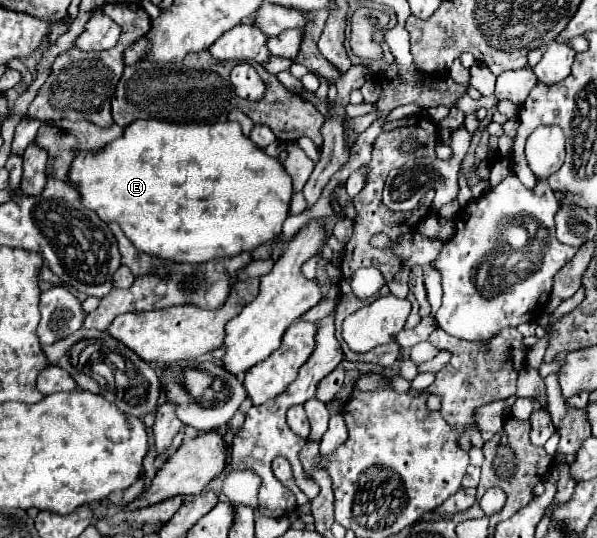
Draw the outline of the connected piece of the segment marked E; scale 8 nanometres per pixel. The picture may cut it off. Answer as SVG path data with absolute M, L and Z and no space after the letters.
M138 119L134 123L130 123L122 137L114 139L112 143L108 143L106 147L98 149L98 151L76 151L70 169L68 169L68 179L70 183L74 183L78 187L80 193L80 201L86 209L94 211L104 223L118 223L124 231L124 235L134 243L136 249L164 259L164 261L174 261L174 263L206 263L210 259L216 257L232 257L238 255L242 251L254 251L258 245L274 239L280 229L284 219L288 217L288 205L290 205L290 197L292 197L292 183L290 183L290 175L286 175L286 171L282 171L280 161L274 157L268 157L260 147L256 147L248 137L242 135L240 125L238 123L204 123L204 125L182 125L182 123L166 123L166 121L154 121L154 119Z

